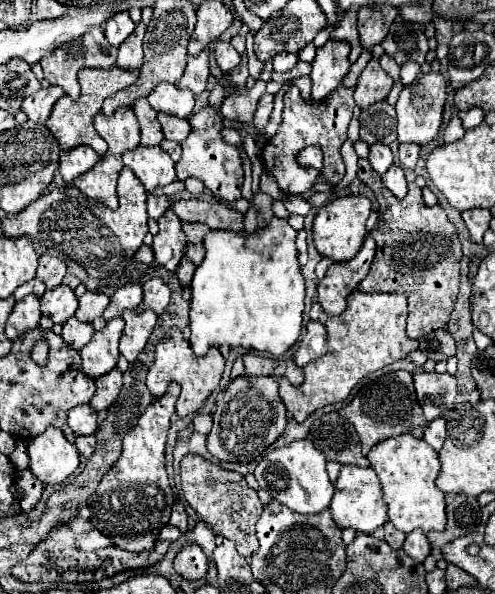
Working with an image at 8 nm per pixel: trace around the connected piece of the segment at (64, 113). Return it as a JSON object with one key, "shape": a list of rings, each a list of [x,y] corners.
{"shape":[[[114,66],[110,70],[98,70],[98,68],[82,68],[78,72],[78,82],[82,86],[82,94],[78,100],[72,100],[70,96],[62,96],[58,100],[58,104],[54,106],[46,126],[50,128],[50,132],[54,134],[54,138],[60,142],[60,148],[62,150],[70,150],[78,144],[86,144],[90,148],[94,148],[100,156],[106,154],[106,148],[108,144],[102,140],[102,136],[98,136],[98,132],[94,130],[94,116],[102,110],[102,102],[106,96],[118,92],[120,88],[126,88],[130,84],[134,84],[134,80],[138,78],[138,70],[126,70],[126,68],[120,68],[120,66]]]}

